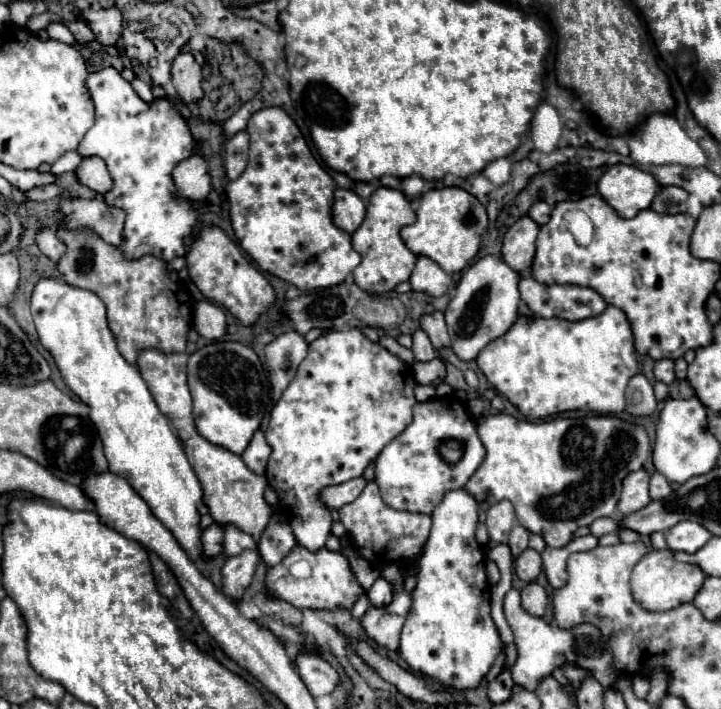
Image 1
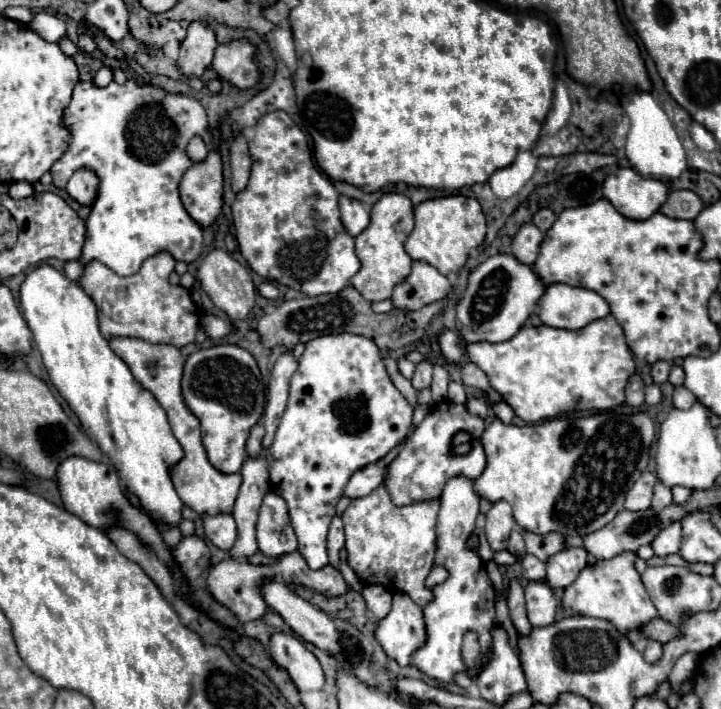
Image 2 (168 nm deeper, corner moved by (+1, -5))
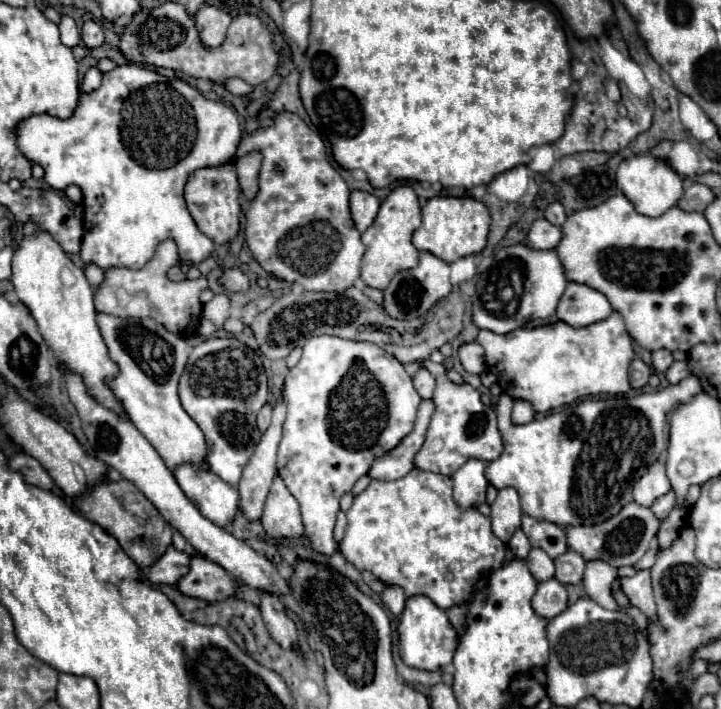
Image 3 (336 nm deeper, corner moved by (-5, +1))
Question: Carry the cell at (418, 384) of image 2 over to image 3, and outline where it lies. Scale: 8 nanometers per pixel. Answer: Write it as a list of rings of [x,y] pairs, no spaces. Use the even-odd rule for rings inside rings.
[[[420,368],[416,372],[416,376],[414,376],[414,388],[416,388],[416,392],[420,394],[422,400],[432,398],[434,388],[436,388],[436,380],[434,380],[434,376],[426,368]]]

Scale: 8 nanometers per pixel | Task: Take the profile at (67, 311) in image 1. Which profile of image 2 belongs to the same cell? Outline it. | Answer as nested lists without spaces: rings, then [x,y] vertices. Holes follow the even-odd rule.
[[[44,264],[30,272],[22,282],[20,306],[34,334],[34,342],[42,354],[50,380],[58,388],[62,398],[70,404],[74,414],[80,418],[82,430],[90,438],[94,438],[94,442],[106,456],[104,460],[116,468],[128,492],[140,500],[140,506],[148,510],[160,524],[178,526],[182,522],[184,502],[180,502],[176,486],[172,486],[172,474],[168,474],[168,470],[172,470],[172,466],[176,466],[176,462],[184,458],[184,450],[180,450],[180,444],[170,430],[164,408],[156,402],[156,398],[152,398],[152,394],[148,394],[148,390],[140,386],[140,382],[136,382],[136,378],[132,378],[128,364],[112,354],[108,340],[100,334],[98,312],[92,298],[78,286],[78,282],[68,280],[62,272]]]

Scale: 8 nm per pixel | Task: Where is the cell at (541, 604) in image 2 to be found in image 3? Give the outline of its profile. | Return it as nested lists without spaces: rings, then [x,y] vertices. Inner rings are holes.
[[[556,578],[540,582],[538,590],[532,598],[532,608],[542,618],[554,618],[568,606],[568,594],[564,584],[560,584]]]

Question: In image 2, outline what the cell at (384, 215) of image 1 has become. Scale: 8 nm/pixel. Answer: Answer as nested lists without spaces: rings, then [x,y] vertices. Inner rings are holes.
[[[398,192],[384,194],[374,206],[368,228],[356,236],[356,256],[362,268],[352,276],[352,286],[370,302],[386,300],[392,296],[396,284],[400,284],[410,274],[412,258],[404,250],[404,242],[414,228],[412,202]]]

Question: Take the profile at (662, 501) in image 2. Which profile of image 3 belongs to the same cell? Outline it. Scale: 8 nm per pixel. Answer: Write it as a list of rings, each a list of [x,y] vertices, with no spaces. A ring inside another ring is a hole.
[[[668,492],[666,496],[662,496],[662,498],[658,498],[652,506],[650,506],[650,510],[654,512],[654,516],[658,516],[658,520],[664,520],[668,514],[670,514],[670,510],[676,506],[676,500],[674,500],[674,492]]]

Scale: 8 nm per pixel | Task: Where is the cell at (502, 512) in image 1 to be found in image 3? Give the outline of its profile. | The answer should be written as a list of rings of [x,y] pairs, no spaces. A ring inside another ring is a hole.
[[[502,488],[498,490],[498,496],[494,504],[490,506],[490,520],[492,520],[492,532],[502,540],[508,542],[516,528],[520,528],[522,508],[518,500],[518,492],[514,488]]]

